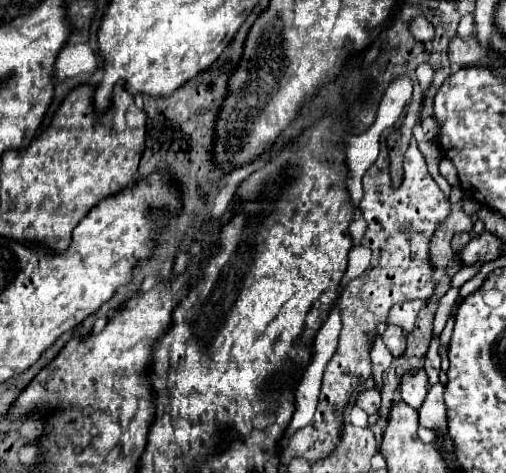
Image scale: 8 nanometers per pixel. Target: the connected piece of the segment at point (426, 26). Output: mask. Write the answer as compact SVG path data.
M423 16L413 18L411 24L409 24L409 30L415 36L415 40L419 40L419 42L429 42L433 38L433 34L435 34L433 24L427 18L423 18Z

